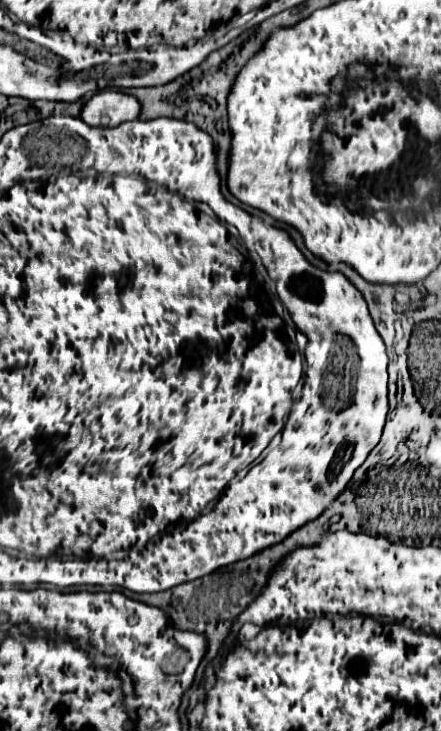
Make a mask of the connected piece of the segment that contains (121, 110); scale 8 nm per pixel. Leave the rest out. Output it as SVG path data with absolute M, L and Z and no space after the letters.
M99 91L81 109L81 119L89 125L117 127L125 121L139 119L141 103L137 97L119 91Z

